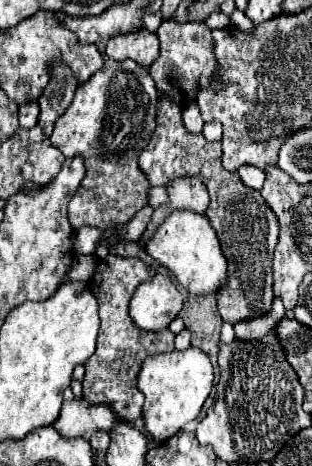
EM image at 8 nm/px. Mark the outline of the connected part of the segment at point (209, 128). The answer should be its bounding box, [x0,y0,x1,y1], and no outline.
[204,123,222,141]

